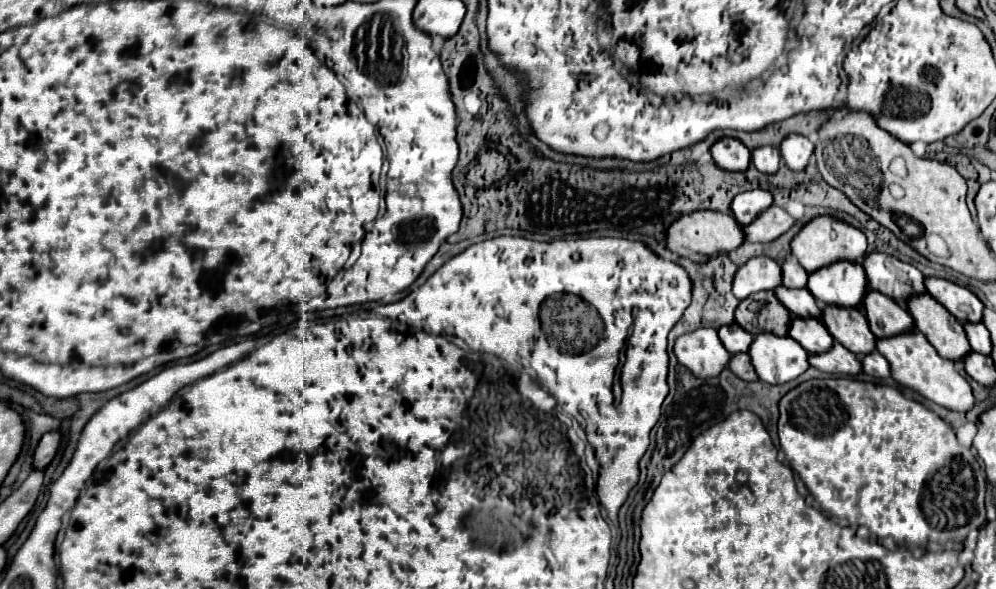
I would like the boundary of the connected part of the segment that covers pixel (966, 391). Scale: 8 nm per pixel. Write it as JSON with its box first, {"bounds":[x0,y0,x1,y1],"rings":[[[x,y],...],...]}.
{"bounds":[875,330,975,412],"rings":[[[919,330],[897,334],[891,338],[881,338],[881,340],[877,340],[875,346],[877,346],[877,352],[887,358],[887,362],[891,366],[891,376],[899,384],[913,388],[921,396],[925,396],[925,398],[933,400],[935,404],[945,406],[949,410],[955,410],[955,412],[971,410],[975,398],[971,394],[969,382],[957,372],[955,362],[941,358],[937,354],[937,350],[929,344],[929,340]]]}

